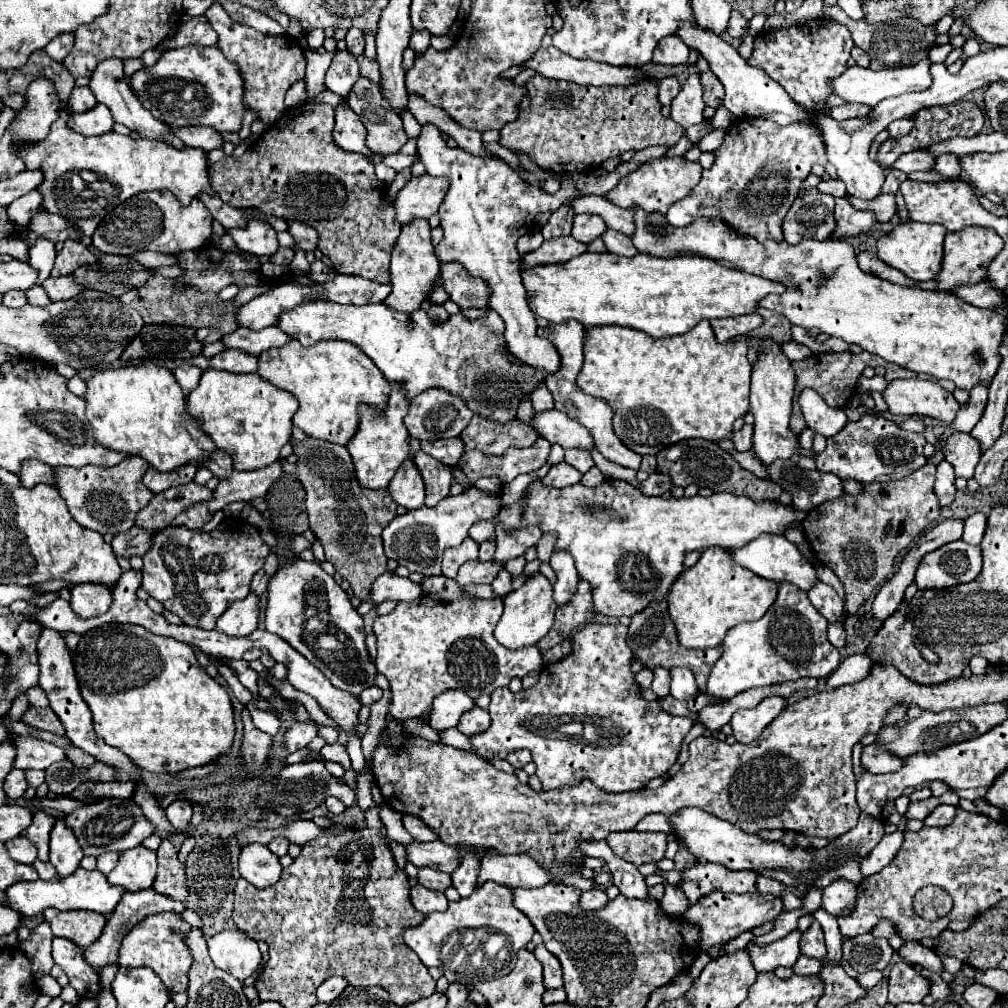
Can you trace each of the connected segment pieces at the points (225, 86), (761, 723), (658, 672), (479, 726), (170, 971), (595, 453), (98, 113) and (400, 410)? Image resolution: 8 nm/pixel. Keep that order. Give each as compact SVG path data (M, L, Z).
M185 46L185 48L177 48L177 50L167 50L161 54L161 58L157 60L155 66L147 66L137 70L133 76L127 78L129 88L135 92L137 100L143 104L143 108L151 110L151 114L155 118L159 118L161 122L169 124L171 128L179 128L179 126L211 126L215 128L219 134L237 134L241 130L241 122L243 122L243 114L245 114L245 106L243 106L243 78L239 76L239 68L233 62L227 62L227 58L223 58L223 54L219 52L217 46Z
M781 696L765 698L759 706L751 710L739 710L731 718L733 736L741 744L749 744L761 736L761 732L781 714L781 710L787 706L787 700Z
M655 668L653 670L655 678L653 678L653 684L651 684L651 690L659 696L659 698L665 698L669 694L669 670L665 668Z
M475 706L473 710L469 710L469 712L465 712L465 714L461 716L461 720L459 720L457 728L459 728L465 736L469 736L469 734L477 734L477 732L487 730L487 728L489 728L489 724L491 724L489 712L487 712L485 708Z
M153 914L147 916L143 922L139 922L137 926L133 926L133 930L123 938L121 948L119 948L119 966L121 968L151 968L161 982L165 984L165 988L169 990L169 994L179 994L187 990L187 972L191 968L191 954L189 950L183 946L183 930L189 930L191 926L185 924L181 920L181 914Z
M597 449L591 450L590 455L595 465L603 472L606 478L625 480L632 486L640 488L641 482L637 479L636 471L609 462L607 459L603 458L602 454Z
M97 104L95 108L87 110L87 114L73 114L71 112L71 122L69 126L83 134L83 136L101 136L113 130L113 118L107 106Z
M393 388L387 400L385 410L375 410L373 406L359 406L359 428L355 432L355 436L349 440L347 450L353 458L355 464L355 472L359 478L361 486L367 488L387 488L391 478L395 476L397 468L403 464L403 460L409 456L409 434L407 428L403 426L403 418L409 410L409 400L407 400L407 392Z

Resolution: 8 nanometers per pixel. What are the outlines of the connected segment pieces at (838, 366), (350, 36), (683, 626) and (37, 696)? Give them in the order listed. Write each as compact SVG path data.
M861 352L861 354L813 354L801 362L791 362L793 370L795 370L795 394L799 396L799 392L803 388L813 388L815 392L821 394L821 398L833 406L833 408L845 408L849 396L855 392L855 386L857 386L857 378L861 376L863 368L871 366L871 368L877 368L877 366L883 366L885 368L885 380L897 380L897 378L921 378L921 374L915 374L915 372L909 372L901 366L895 366L895 364L889 364L885 362L883 358L879 356L873 356L869 352Z
M351 28L351 30L347 32L345 42L347 42L347 50L351 50L355 56L363 54L363 50L365 50L365 36L363 36L363 32Z
M717 546L705 550L695 566L679 574L667 594L667 604L669 616L677 628L679 644L683 648L705 650L719 646L733 626L759 620L775 602L775 596L775 582L759 578L747 568L735 566L735 562L729 560L727 550Z
M39 686L31 688L31 690L29 690L29 692L25 692L25 694L27 694L29 702L31 702L35 708L45 708L45 706L49 706L49 700L47 700L45 692L43 692Z

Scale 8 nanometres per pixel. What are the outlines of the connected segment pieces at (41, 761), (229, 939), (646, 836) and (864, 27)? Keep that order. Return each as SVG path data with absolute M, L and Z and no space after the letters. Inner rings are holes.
M15 736L13 738L13 746L15 746L13 768L21 768L21 770L29 770L29 768L45 770L53 762L67 760L63 748L59 748L55 744L49 744L45 740L27 738L27 736Z
M225 930L207 940L211 960L217 968L235 976L237 980L245 980L253 976L261 962L261 952L253 938L239 934L239 930Z
M637 830L615 832L607 836L607 844L619 858L639 866L645 862L659 862L665 856L667 834Z
M833 6L833 8L825 8L825 18L831 18L831 20L835 20L839 24L845 24L849 28L849 32L853 34L853 42L869 54L869 58L871 58L869 66L873 70L903 68L903 66L911 66L915 62L921 62L921 60L927 58L929 48L937 40L935 24L925 26L917 18L911 18L911 16L909 18L899 18L899 20L893 20L893 22L869 24L869 22L865 22L865 18L851 20L839 6Z

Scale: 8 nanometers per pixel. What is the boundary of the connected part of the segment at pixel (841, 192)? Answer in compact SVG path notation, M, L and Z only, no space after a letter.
M821 180L819 182L819 192L831 194L831 196L845 196L845 186L839 180Z

